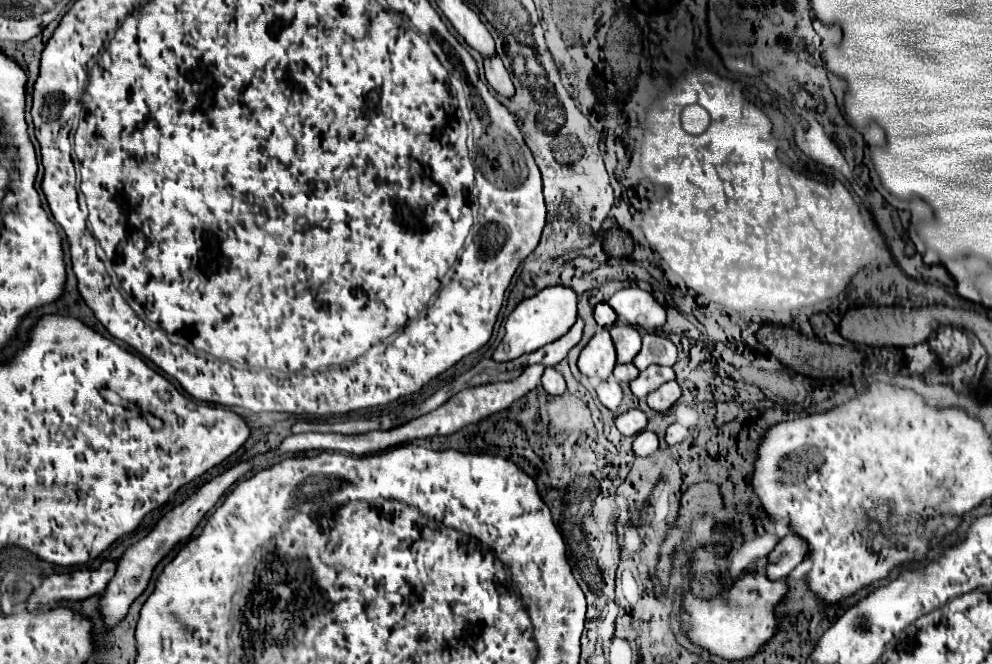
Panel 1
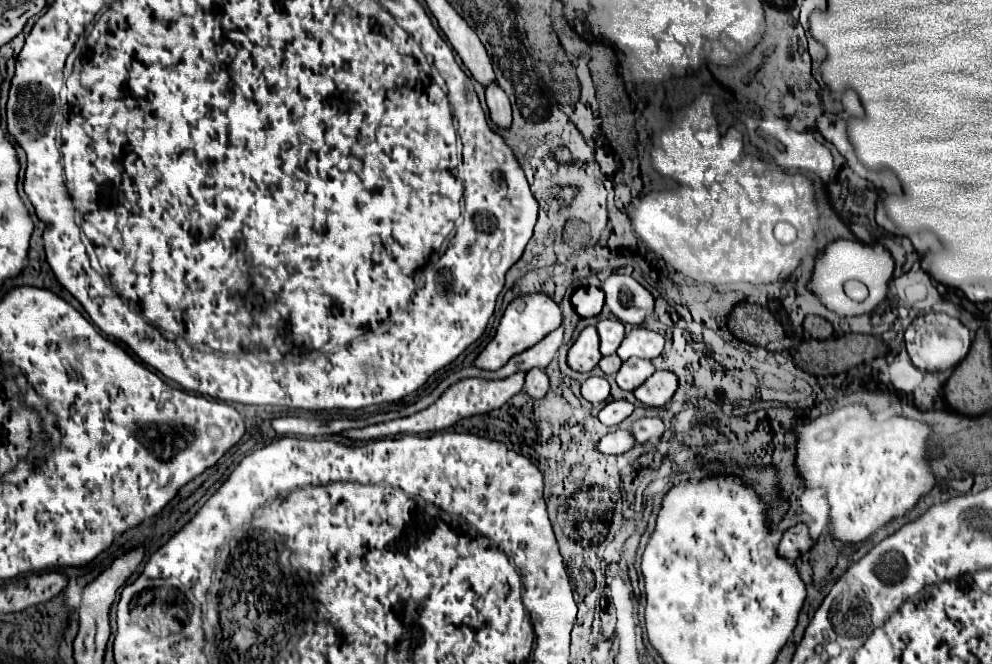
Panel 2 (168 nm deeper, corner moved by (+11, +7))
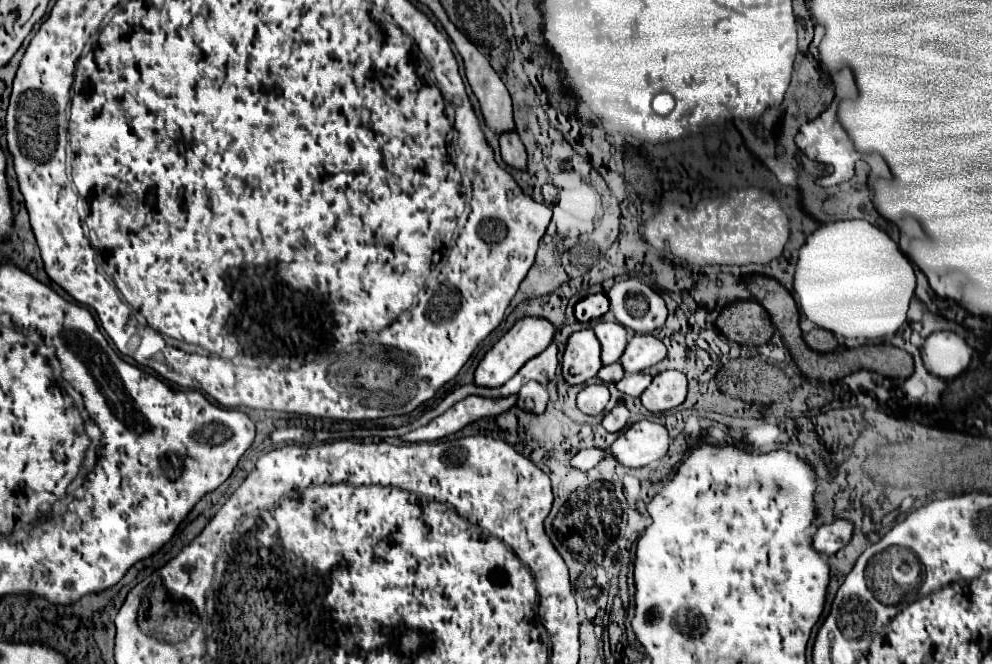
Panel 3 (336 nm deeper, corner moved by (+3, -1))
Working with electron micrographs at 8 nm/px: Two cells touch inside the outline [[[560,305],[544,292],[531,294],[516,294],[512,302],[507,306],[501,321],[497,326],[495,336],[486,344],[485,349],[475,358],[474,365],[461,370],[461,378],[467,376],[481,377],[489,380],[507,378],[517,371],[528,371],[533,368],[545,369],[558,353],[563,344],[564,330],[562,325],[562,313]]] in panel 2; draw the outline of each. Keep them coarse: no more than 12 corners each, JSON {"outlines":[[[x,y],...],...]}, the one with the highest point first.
{"outlines":[[[544,292],[516,294],[474,366],[498,370],[562,325]],[[565,328],[511,357],[498,370],[473,366],[461,378],[507,378],[517,371],[545,369],[563,344]]]}

